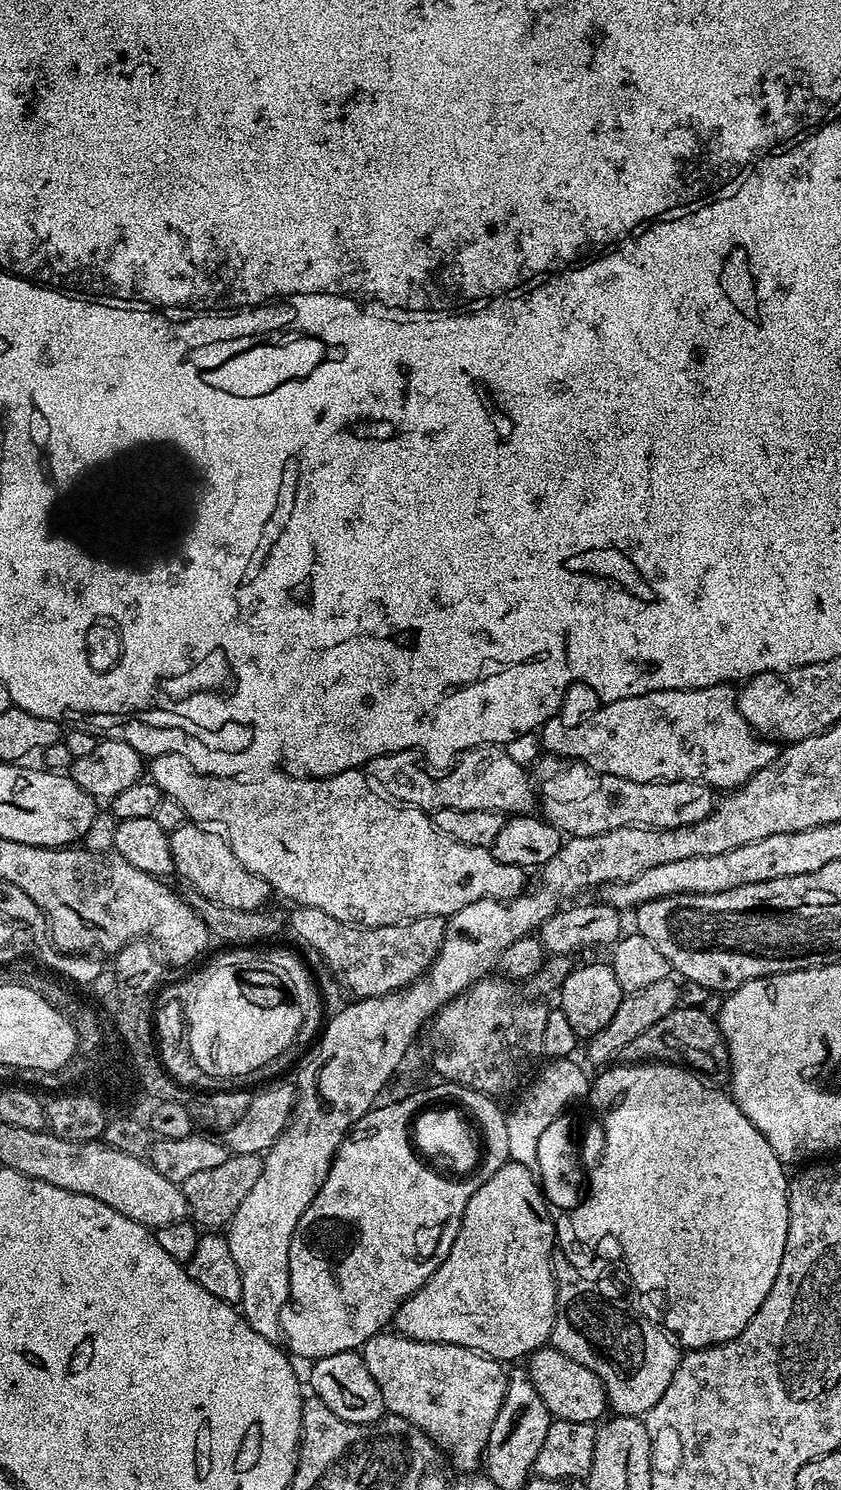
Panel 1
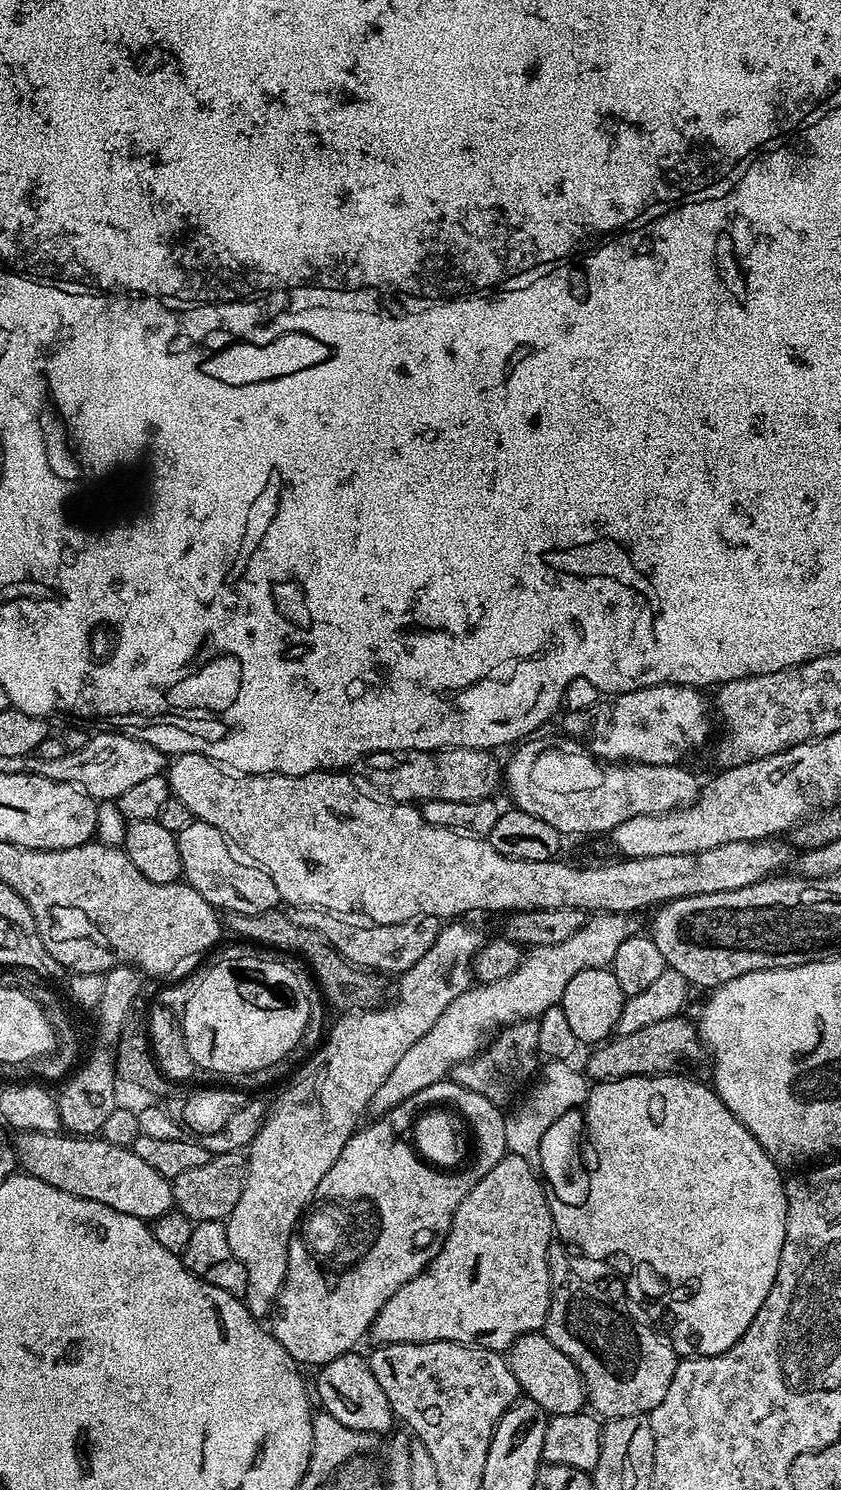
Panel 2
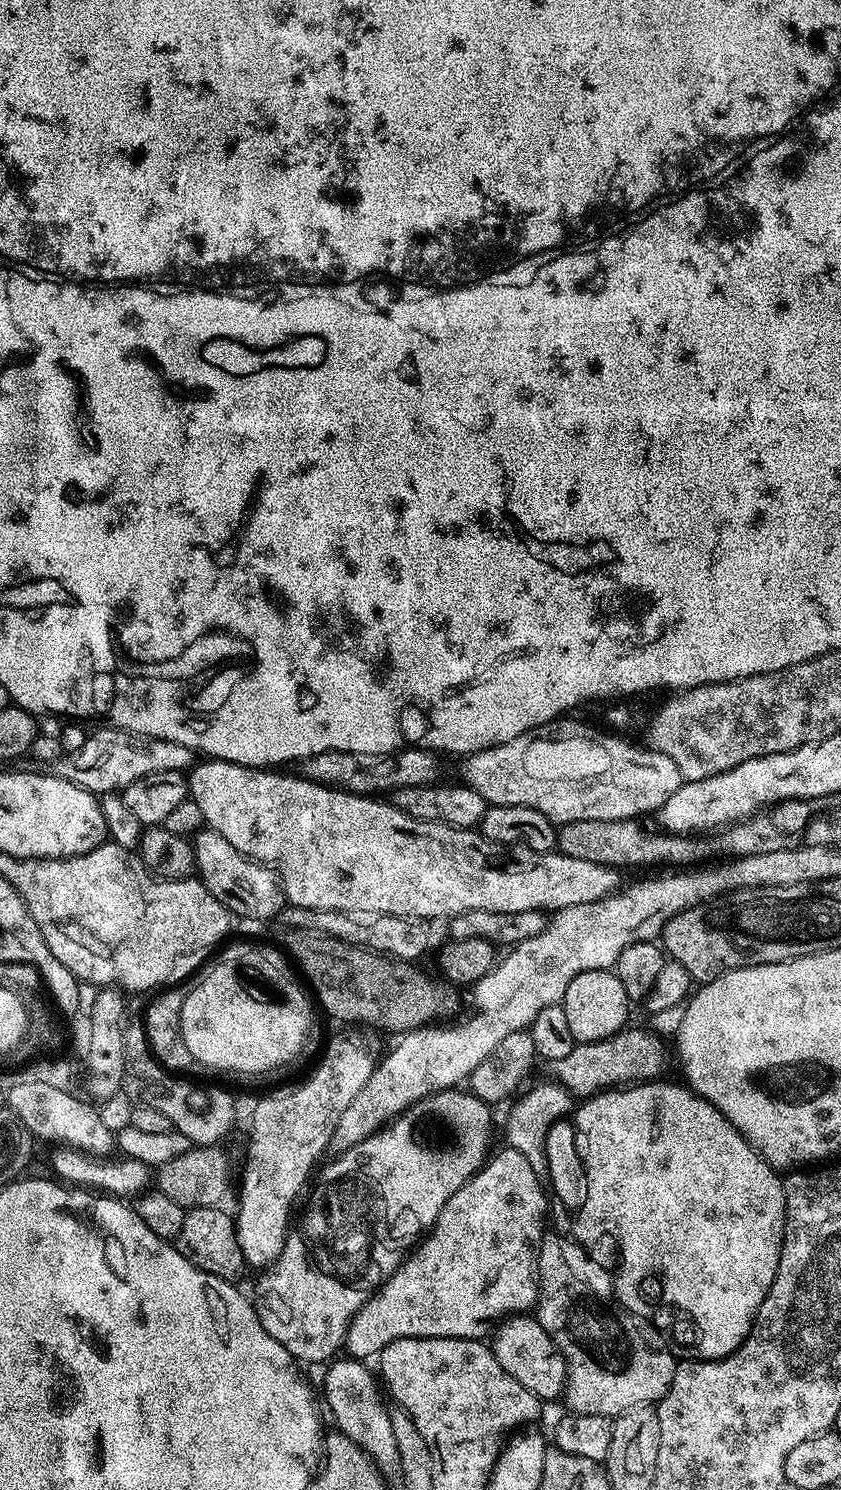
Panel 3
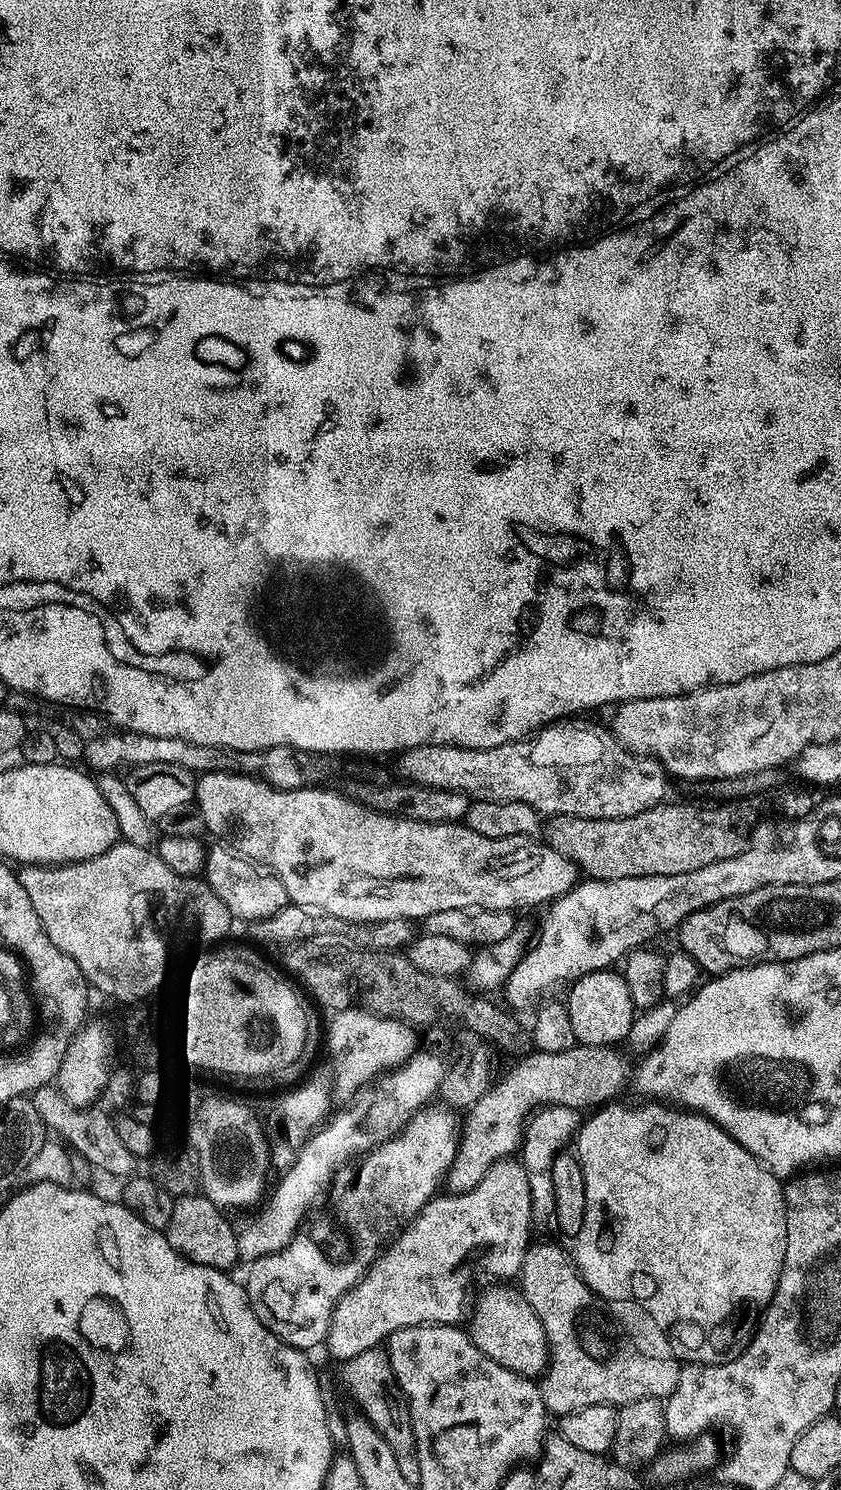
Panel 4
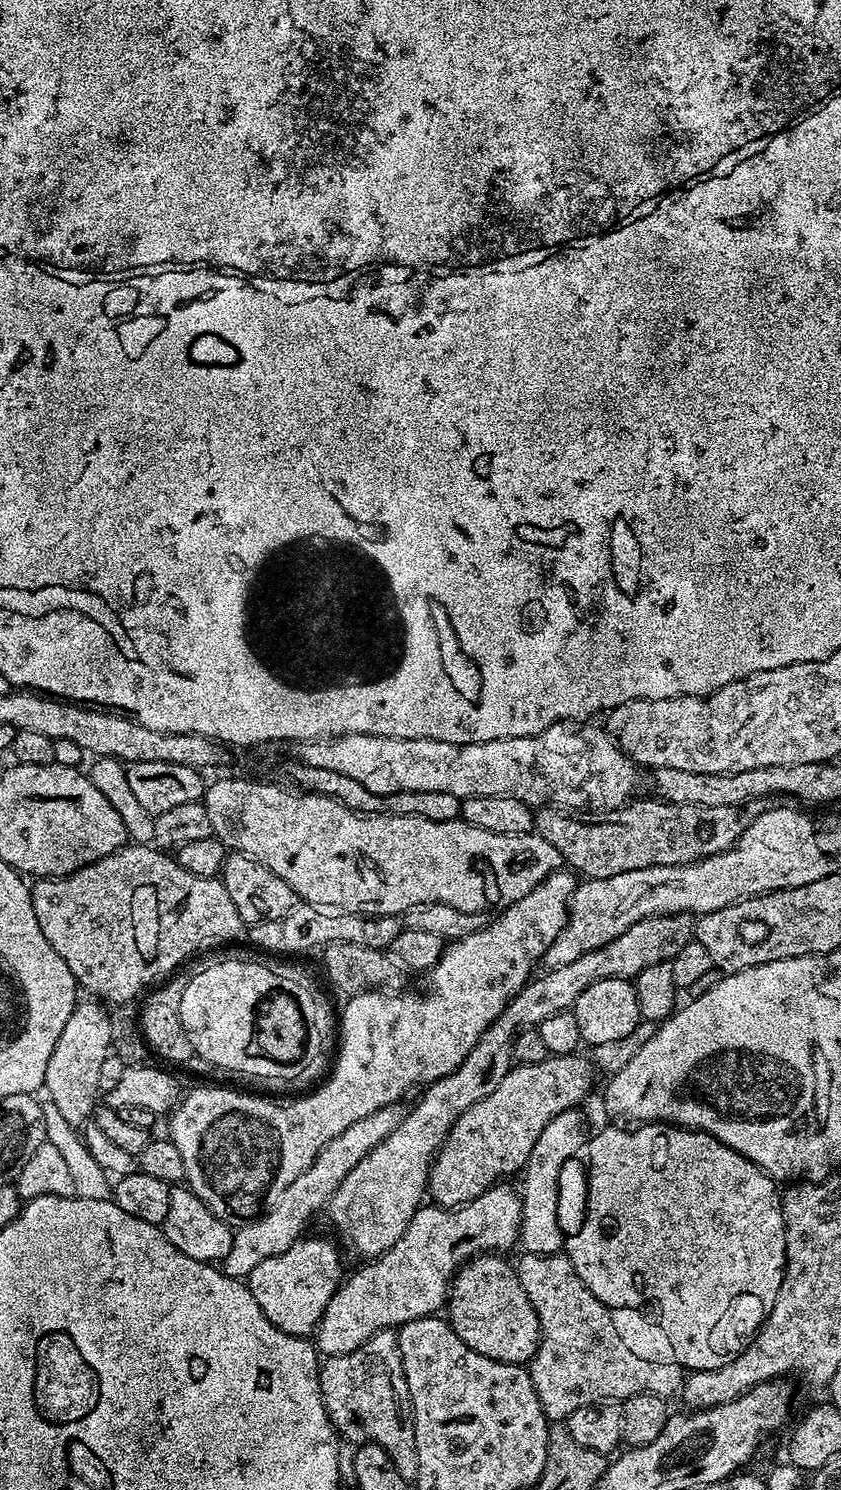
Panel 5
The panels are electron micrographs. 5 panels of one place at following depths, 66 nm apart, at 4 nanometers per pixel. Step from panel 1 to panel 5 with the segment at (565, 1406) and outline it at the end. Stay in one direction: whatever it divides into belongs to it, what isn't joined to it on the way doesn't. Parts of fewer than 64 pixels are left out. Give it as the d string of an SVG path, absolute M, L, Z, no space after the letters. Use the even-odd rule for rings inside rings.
M476 1254L456 1269L446 1301L446 1319L470 1350L478 1350L478 1354L486 1354L486 1358L494 1358L498 1362L524 1366L531 1361L540 1345L540 1323L526 1290L522 1290L515 1267L504 1259L500 1254Z

